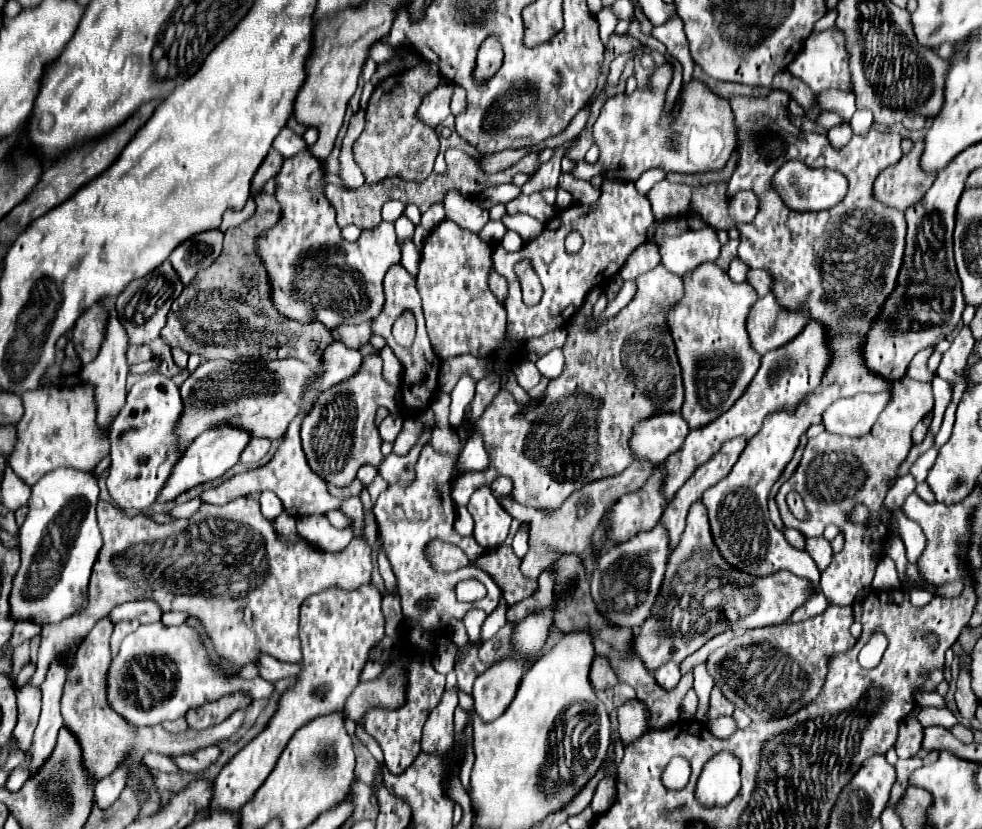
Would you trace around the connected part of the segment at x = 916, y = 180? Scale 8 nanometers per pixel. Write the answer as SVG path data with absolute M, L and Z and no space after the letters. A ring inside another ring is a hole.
M924 140L914 142L914 148L894 166L882 170L874 182L874 196L886 206L904 212L908 206L922 200L934 182L934 174L926 174L920 168L920 156Z

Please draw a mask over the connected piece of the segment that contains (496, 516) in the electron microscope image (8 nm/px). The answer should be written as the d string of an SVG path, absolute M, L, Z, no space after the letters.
M484 486L472 494L468 502L468 512L476 522L474 538L482 548L490 550L504 544L512 518L492 496L490 488Z

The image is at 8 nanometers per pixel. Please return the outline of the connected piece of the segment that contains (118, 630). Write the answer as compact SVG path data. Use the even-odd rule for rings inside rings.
M132 620L116 622L116 626L114 626L114 634L112 634L112 654L116 654L116 652L118 652L120 642L124 640L124 636L126 636L126 634L130 634L136 626L138 626L138 622L132 622Z

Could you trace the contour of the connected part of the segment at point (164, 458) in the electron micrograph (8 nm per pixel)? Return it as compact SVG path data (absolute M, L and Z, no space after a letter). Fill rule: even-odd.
M158 372L144 374L130 388L122 412L110 426L112 464L108 468L106 486L120 508L146 510L156 502L166 478L170 478L170 470L174 470L178 458L184 454L184 448L180 448L174 436L182 410L184 404L178 386Z

